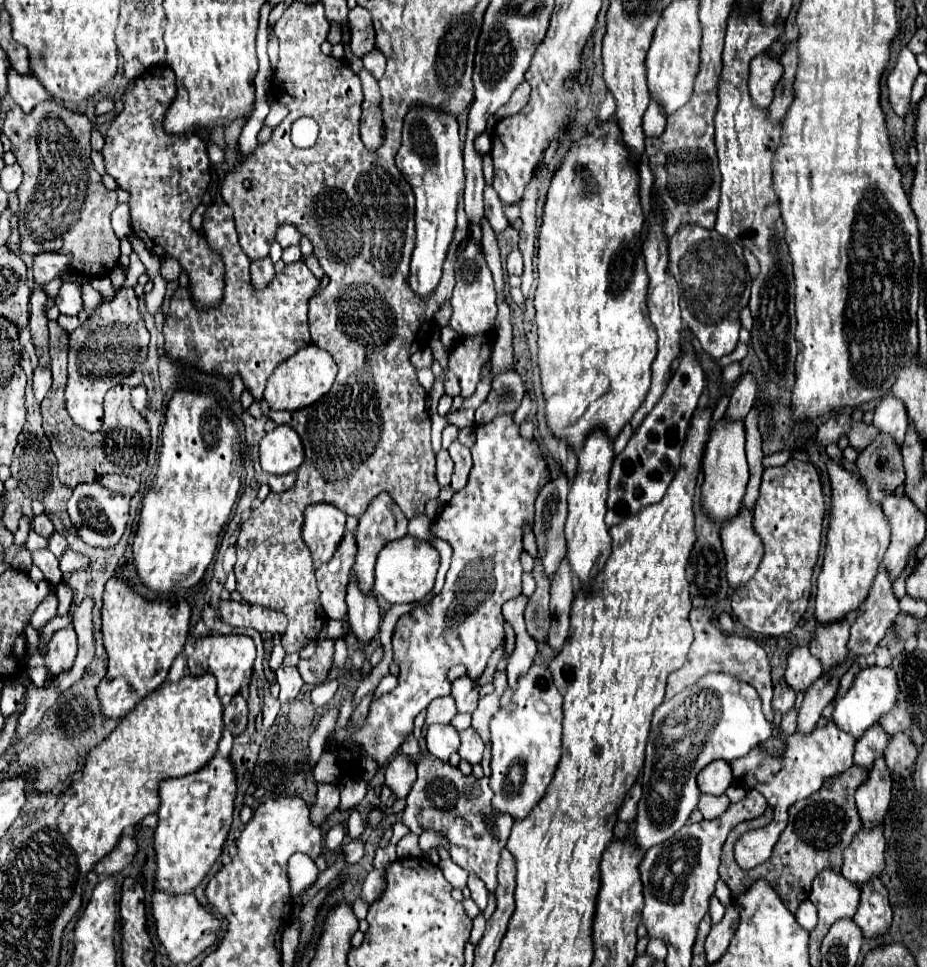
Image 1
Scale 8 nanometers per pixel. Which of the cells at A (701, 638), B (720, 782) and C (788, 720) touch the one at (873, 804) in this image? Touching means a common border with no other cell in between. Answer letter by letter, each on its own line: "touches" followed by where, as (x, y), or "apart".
A: apart
B: apart
C: apart

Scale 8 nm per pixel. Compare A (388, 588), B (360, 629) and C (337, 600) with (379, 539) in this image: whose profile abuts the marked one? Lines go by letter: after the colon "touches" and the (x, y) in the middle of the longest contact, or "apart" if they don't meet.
A: touches (377, 555)
B: touches (359, 587)
C: touches (356, 552)

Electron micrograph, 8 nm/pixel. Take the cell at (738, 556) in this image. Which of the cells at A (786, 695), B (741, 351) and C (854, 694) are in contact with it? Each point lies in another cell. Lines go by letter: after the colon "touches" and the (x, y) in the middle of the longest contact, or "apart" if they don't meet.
A: apart
B: apart
C: apart

